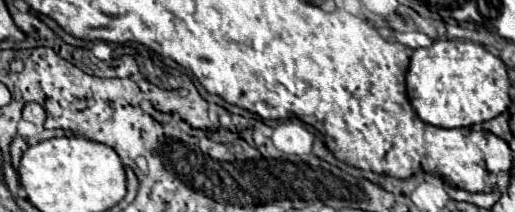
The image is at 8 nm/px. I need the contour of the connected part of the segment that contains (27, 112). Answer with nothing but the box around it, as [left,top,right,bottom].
[22,102,46,126]

